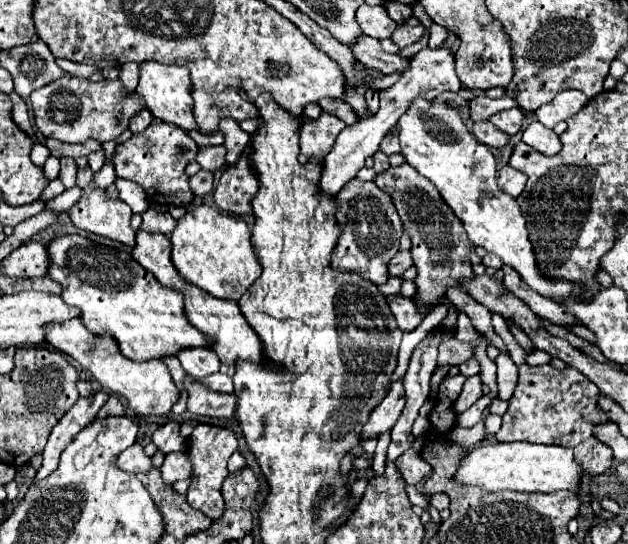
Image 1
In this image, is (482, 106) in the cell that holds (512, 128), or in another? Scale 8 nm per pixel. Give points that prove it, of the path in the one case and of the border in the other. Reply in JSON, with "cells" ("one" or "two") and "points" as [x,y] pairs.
{"cells":"two","points":[[489,121],[489,119],[494,114],[496,114],[496,112],[501,112],[516,107],[518,105]]}

